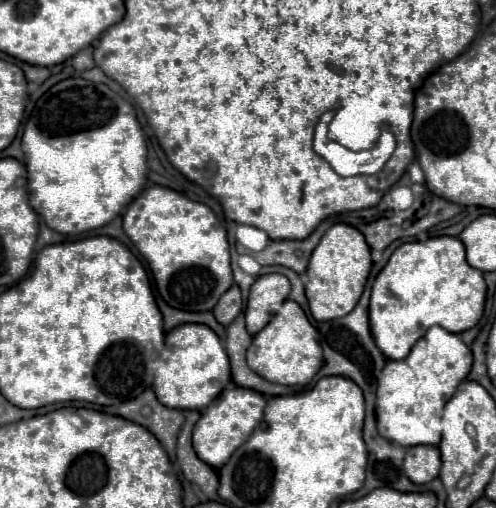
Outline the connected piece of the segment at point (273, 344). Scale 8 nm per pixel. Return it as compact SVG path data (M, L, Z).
M286 298L278 312L272 314L270 322L252 336L252 344L248 348L248 366L262 378L284 386L308 384L322 364L323 350L318 330L310 324L300 304L289 298Z

